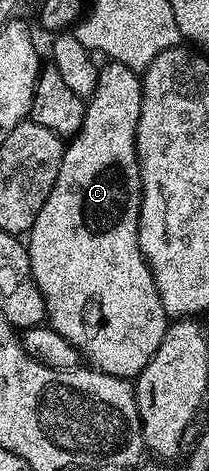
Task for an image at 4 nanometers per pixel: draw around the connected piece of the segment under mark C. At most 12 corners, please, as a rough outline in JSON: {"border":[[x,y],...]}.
{"border":[[107,61],[26,251],[48,324],[137,379],[142,79]]}

